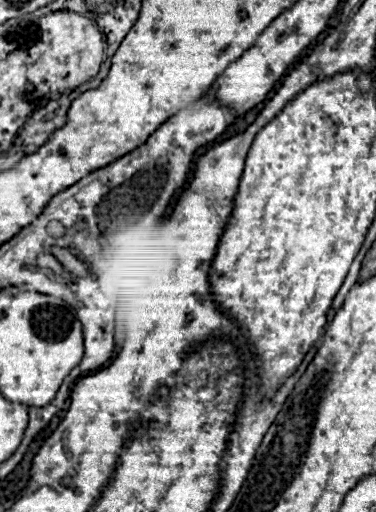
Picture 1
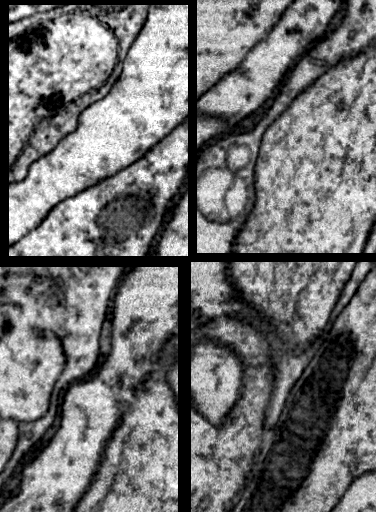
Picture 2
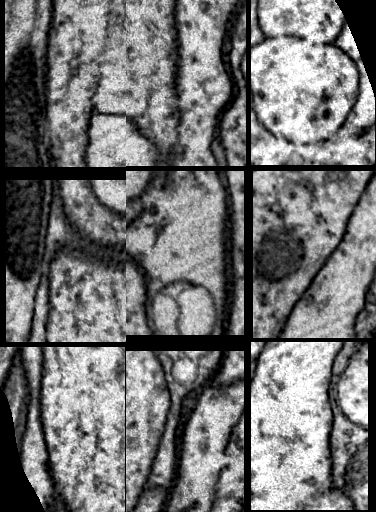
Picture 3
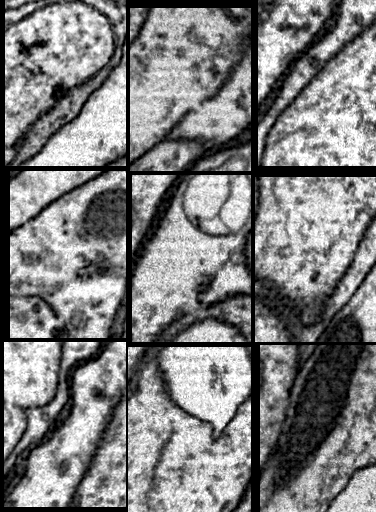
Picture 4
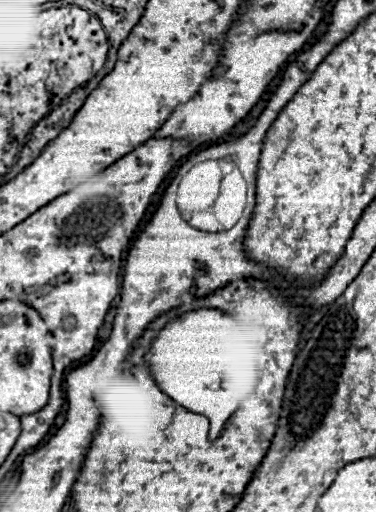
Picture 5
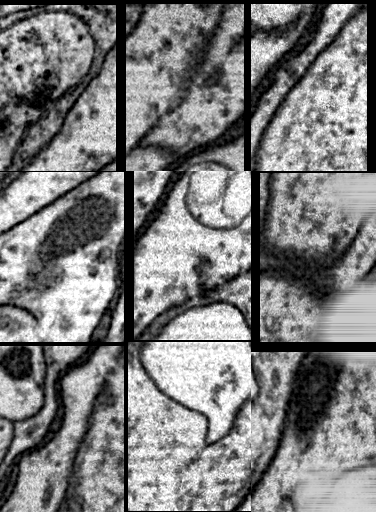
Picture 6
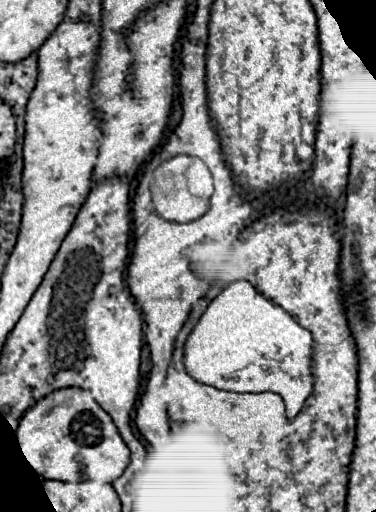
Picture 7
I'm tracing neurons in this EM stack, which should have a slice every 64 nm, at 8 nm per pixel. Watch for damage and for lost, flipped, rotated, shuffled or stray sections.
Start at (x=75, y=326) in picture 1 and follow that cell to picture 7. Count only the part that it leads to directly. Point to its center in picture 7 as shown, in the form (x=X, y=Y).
(x=66, y=435)

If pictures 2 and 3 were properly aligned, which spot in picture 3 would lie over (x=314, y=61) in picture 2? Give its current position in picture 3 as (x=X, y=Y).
(x=157, y=488)

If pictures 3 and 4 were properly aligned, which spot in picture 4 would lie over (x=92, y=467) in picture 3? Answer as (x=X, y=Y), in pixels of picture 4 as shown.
(x=370, y=107)

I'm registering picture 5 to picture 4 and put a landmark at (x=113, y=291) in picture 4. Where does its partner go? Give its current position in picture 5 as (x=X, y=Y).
(x=104, y=295)

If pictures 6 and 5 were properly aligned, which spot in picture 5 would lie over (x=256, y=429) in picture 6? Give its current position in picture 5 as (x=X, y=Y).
(x=256, y=419)

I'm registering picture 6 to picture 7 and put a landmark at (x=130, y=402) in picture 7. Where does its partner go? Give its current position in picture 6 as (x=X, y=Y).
(x=65, y=360)

